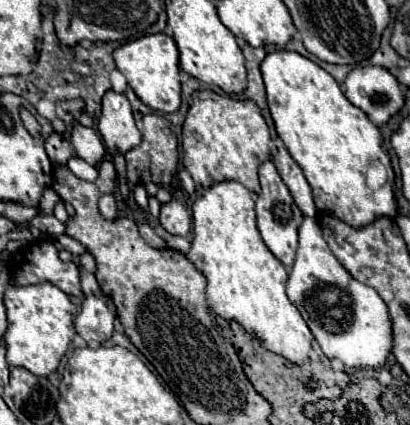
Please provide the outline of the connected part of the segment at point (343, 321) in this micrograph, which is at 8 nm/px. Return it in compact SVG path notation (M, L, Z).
M306 217L300 225L300 241L296 259L290 267L286 293L300 309L314 339L320 343L328 359L336 357L348 369L384 367L392 349L392 323L388 317L388 307L376 289L354 279L342 263L338 263L322 237L316 217Z

